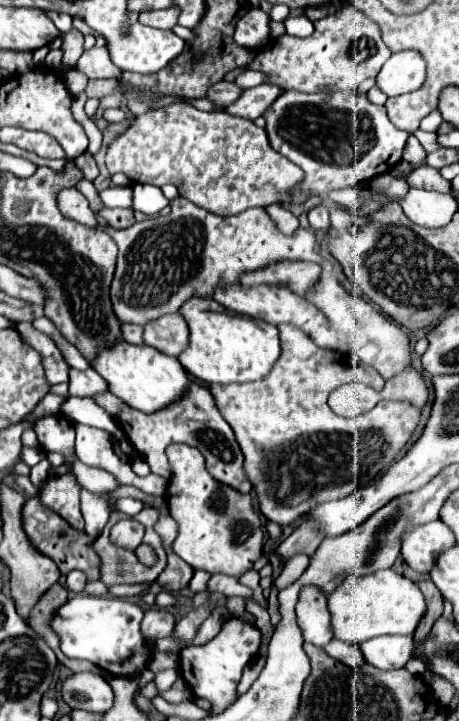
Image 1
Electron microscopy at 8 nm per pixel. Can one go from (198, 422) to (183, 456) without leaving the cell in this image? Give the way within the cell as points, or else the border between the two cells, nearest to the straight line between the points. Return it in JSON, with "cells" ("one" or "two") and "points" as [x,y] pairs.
{"cells":"two","points":[[168,480],[171,479],[173,471],[171,471],[166,450],[173,443],[197,448],[205,458],[206,468],[209,470],[209,473],[216,479]]}

